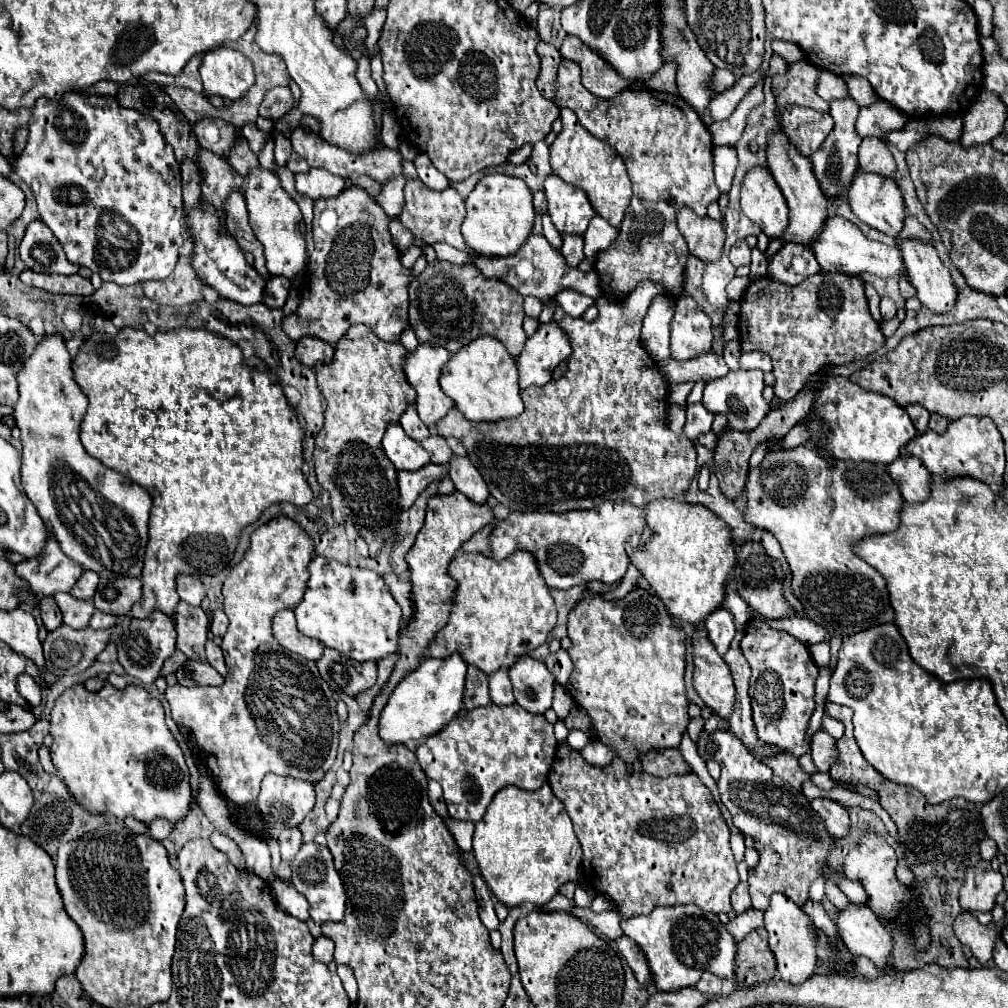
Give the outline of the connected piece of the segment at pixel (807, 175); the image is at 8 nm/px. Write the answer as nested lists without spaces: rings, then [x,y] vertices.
[[[775,130],[771,136],[767,136],[767,166],[779,184],[787,206],[789,206],[789,226],[781,240],[797,242],[797,244],[809,244],[815,234],[821,230],[825,218],[827,218],[827,204],[829,200],[823,196],[817,178],[813,176],[811,160],[807,156],[801,156],[799,150],[795,150],[795,144],[789,142],[787,134],[783,130]]]

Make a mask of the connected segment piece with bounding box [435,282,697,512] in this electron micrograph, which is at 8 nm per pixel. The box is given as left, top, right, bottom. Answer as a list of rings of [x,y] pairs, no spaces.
[[[641,282],[623,302],[607,302],[597,298],[599,316],[595,322],[569,316],[561,306],[555,322],[569,334],[573,351],[569,370],[563,378],[543,388],[525,388],[525,412],[511,420],[469,422],[457,408],[451,408],[443,420],[435,424],[435,432],[443,438],[459,436],[467,448],[467,456],[481,470],[491,496],[511,512],[569,512],[591,510],[603,502],[631,502],[645,506],[657,498],[677,498],[689,488],[697,454],[689,438],[681,438],[667,426],[667,382],[655,360],[641,344],[641,322],[651,300],[663,294],[657,282]]]

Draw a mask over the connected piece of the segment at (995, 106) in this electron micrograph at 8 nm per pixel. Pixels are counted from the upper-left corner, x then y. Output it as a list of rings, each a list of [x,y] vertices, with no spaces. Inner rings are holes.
[[[983,88],[963,116],[965,126],[959,142],[963,146],[989,144],[997,134],[1003,132],[1005,118],[1007,108],[999,102],[999,96]]]

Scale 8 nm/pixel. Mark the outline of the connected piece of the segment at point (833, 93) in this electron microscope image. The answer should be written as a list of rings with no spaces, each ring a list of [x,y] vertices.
[[[827,70],[819,72],[819,80],[817,80],[817,86],[815,86],[815,92],[817,92],[823,100],[827,100],[827,102],[831,102],[831,100],[835,100],[835,98],[847,98],[847,96],[849,96],[847,90],[845,90],[843,78],[837,76],[837,74],[831,74],[831,72],[827,72]]]

